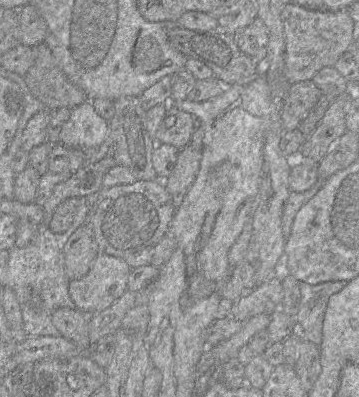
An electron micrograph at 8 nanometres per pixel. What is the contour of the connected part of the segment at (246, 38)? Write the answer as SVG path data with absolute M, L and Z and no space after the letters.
M256 18L249 26L236 32L234 39L239 49L259 65L267 56L269 33L266 25Z

